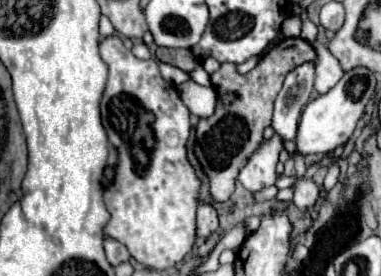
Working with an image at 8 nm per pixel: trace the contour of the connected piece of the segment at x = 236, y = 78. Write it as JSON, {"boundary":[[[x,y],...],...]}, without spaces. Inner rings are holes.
{"boundary":[[[301,37],[281,39],[277,45],[273,45],[265,53],[265,57],[257,65],[257,71],[253,69],[253,71],[241,75],[233,63],[221,63],[219,71],[215,71],[211,75],[211,83],[219,93],[231,91],[237,95],[237,101],[231,105],[223,105],[221,101],[217,101],[215,113],[207,119],[201,119],[197,125],[195,151],[197,151],[197,157],[203,165],[203,169],[207,171],[207,175],[211,179],[211,193],[217,201],[227,201],[231,197],[239,169],[245,165],[247,157],[263,141],[263,131],[265,131],[265,127],[269,127],[269,121],[265,123],[263,117],[271,115],[271,113],[263,113],[263,111],[271,111],[271,109],[269,109],[269,105],[261,105],[261,103],[273,103],[273,99],[277,97],[277,93],[285,81],[285,75],[301,63],[317,63],[315,49]],[[245,127],[247,127],[247,139],[245,139]]]}

